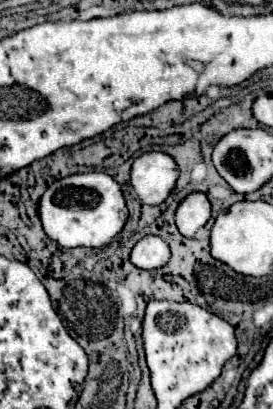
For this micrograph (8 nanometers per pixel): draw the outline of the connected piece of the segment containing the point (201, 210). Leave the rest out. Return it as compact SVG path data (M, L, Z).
M194 192L190 194L176 210L176 226L182 236L192 238L198 228L202 228L212 214L212 206L206 194Z

